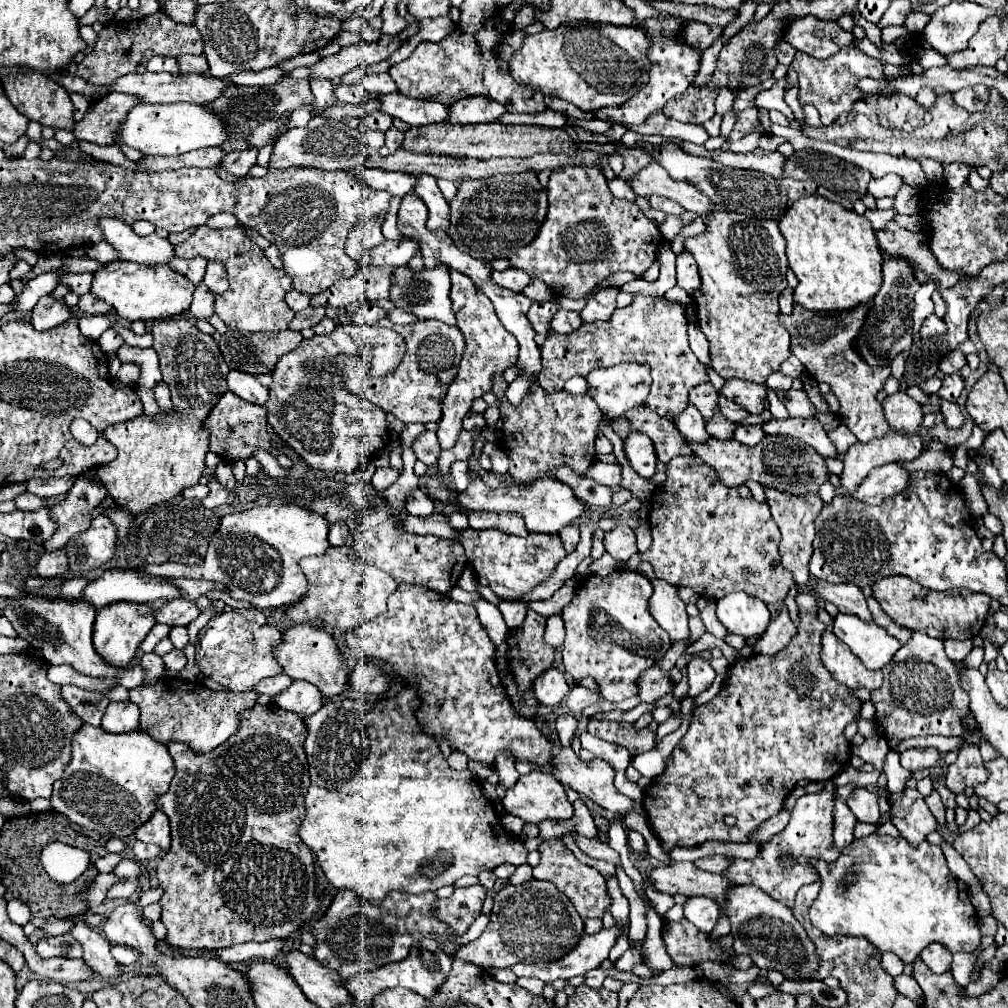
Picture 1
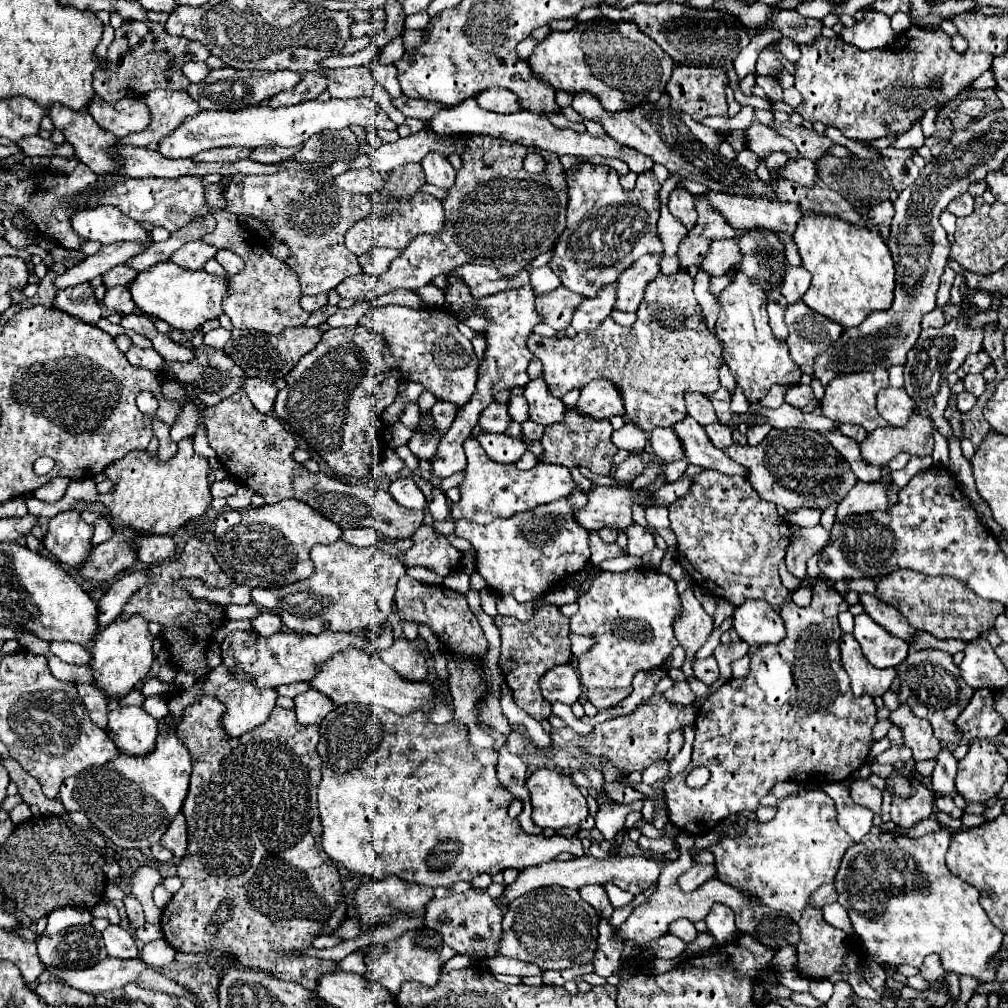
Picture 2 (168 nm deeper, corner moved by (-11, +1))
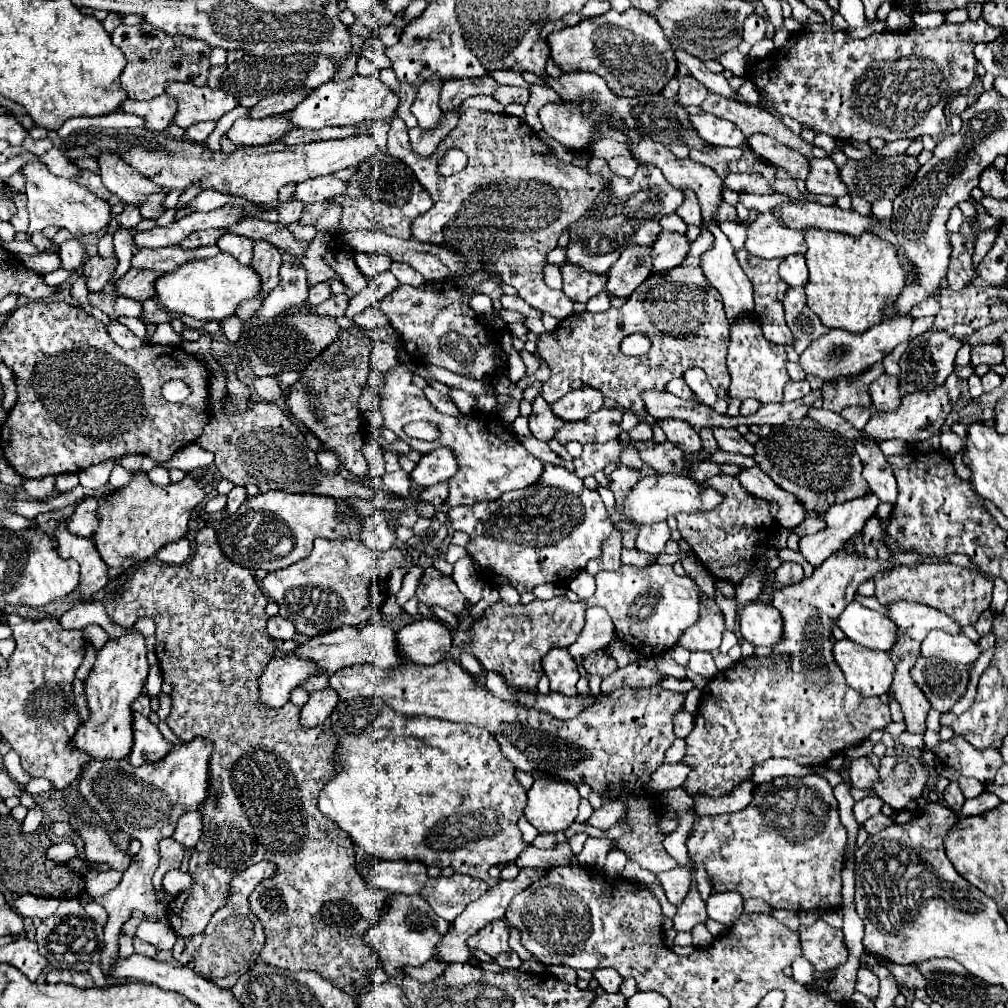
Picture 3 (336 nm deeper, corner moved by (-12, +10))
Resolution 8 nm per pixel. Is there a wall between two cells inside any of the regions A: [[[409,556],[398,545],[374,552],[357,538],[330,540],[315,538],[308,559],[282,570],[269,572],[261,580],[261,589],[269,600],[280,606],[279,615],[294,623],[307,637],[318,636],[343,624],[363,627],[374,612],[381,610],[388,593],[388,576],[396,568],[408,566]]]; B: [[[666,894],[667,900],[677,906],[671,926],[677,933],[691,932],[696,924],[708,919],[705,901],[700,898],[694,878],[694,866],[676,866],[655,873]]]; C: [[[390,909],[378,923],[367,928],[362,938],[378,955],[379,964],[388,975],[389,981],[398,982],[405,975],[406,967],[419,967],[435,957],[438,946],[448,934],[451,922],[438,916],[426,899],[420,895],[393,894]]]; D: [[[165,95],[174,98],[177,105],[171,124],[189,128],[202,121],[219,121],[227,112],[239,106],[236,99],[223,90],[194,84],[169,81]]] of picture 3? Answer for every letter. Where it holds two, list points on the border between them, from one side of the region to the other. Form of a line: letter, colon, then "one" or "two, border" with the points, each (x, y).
A: one
B: two, border (693, 876), (687, 893), (682, 901), (676, 905)
C: one
D: one

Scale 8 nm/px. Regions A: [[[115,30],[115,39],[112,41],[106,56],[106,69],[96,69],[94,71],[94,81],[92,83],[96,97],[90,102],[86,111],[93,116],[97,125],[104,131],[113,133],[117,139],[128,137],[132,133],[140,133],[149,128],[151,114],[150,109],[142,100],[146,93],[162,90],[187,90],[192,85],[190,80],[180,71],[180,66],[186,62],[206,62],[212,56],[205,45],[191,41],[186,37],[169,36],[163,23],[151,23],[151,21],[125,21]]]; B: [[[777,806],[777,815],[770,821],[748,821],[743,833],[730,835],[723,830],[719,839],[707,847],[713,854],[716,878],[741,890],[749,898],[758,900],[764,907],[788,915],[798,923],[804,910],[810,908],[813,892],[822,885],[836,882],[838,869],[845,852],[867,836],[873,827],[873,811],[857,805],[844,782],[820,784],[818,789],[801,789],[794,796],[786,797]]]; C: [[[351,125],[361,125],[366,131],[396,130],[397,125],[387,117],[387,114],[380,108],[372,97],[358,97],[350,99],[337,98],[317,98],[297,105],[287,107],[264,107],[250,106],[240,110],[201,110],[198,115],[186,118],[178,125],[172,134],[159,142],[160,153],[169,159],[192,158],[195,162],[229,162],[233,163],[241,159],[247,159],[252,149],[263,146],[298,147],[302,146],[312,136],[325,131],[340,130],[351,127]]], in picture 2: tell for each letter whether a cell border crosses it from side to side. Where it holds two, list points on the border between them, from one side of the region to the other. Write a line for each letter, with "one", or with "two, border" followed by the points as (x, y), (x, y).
A: two, border (96, 96), (98, 95), (112, 103), (124, 96), (141, 98)
B: two, border (819, 788), (832, 800), (836, 808), (837, 823), (855, 843)
C: two, border (252, 148), (235, 145), (219, 146), (208, 148), (191, 157)

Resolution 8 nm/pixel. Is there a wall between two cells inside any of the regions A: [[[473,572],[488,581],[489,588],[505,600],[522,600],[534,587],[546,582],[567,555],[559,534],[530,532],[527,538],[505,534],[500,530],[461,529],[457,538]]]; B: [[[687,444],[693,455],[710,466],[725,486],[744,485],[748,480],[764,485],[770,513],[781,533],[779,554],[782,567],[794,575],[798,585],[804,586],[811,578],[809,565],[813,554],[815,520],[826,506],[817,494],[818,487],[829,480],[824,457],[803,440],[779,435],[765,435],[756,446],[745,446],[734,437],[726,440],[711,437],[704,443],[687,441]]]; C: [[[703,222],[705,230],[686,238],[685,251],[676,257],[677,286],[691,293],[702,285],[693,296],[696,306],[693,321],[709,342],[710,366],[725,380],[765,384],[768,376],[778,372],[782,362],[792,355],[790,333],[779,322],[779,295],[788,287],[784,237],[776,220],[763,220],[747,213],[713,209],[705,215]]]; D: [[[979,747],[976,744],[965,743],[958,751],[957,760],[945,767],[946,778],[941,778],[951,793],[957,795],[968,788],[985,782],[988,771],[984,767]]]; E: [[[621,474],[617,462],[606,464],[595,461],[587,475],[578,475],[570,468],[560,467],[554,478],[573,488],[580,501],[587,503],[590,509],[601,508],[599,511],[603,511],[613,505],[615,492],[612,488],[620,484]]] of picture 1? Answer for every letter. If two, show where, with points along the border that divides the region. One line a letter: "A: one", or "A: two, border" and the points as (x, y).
A: one
B: two, border (764, 486), (766, 485), (792, 494), (805, 495), (811, 492), (816, 493)
C: two, border (685, 251), (693, 258), (701, 283)
D: one
E: two, border (586, 475), (597, 483), (611, 488)

